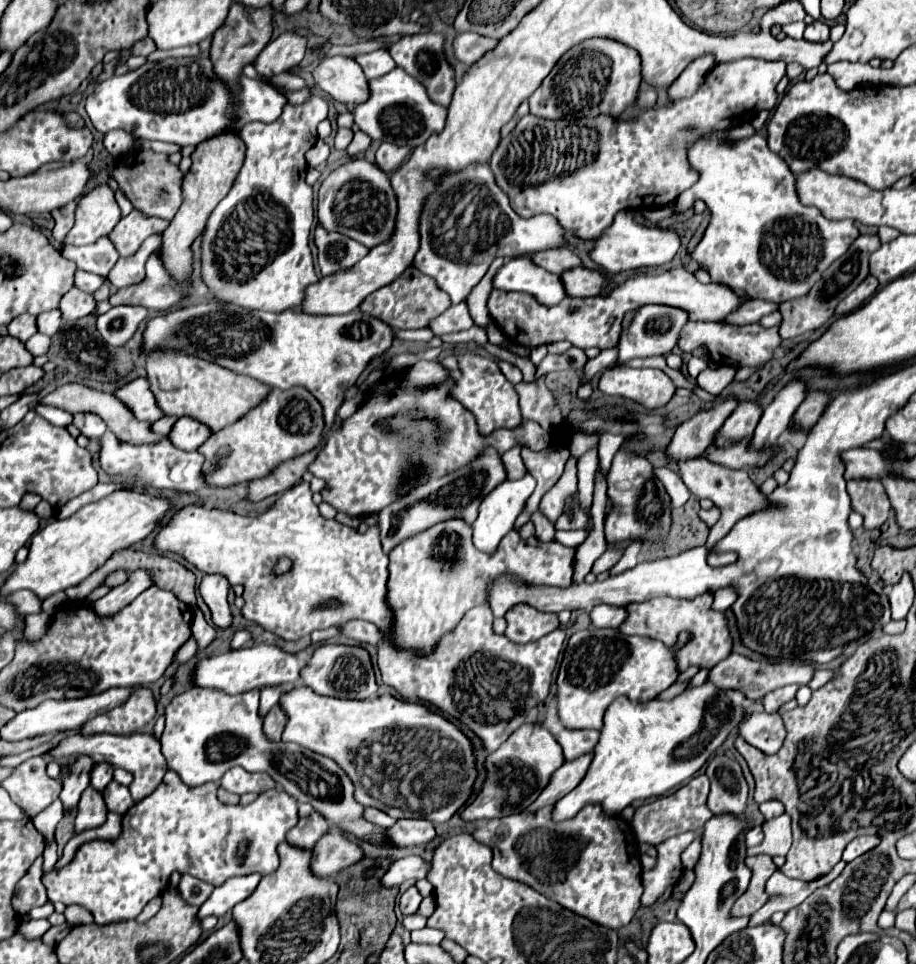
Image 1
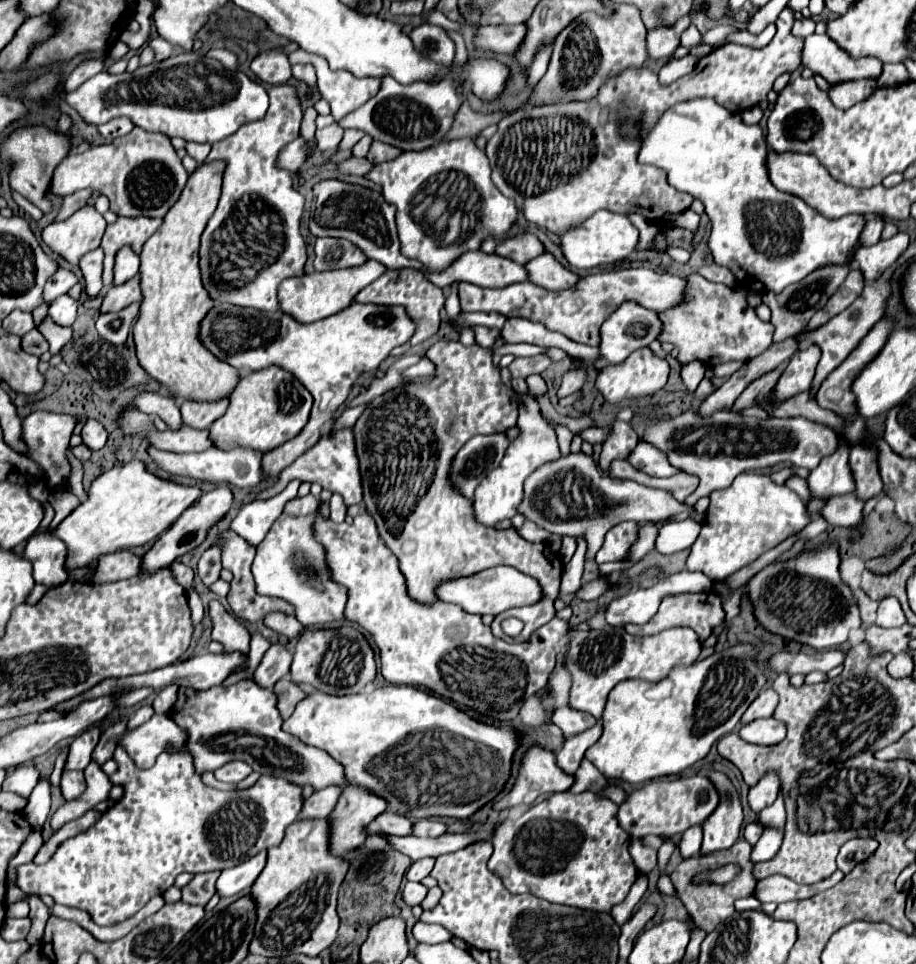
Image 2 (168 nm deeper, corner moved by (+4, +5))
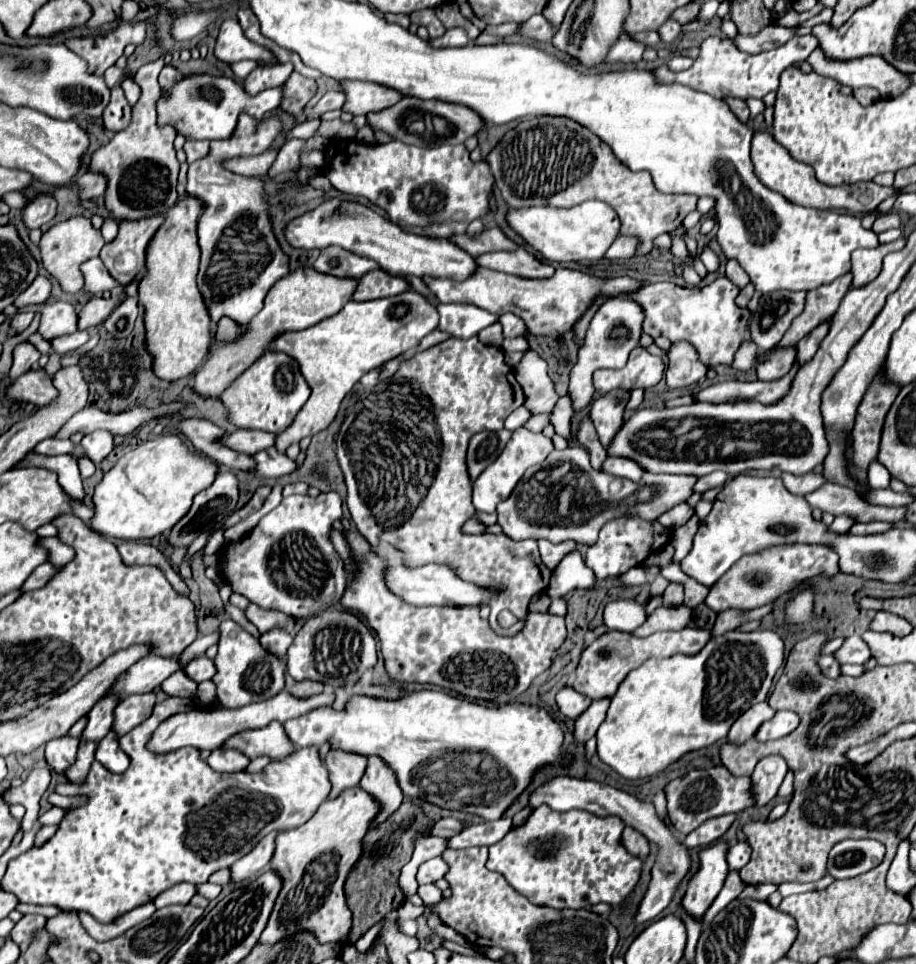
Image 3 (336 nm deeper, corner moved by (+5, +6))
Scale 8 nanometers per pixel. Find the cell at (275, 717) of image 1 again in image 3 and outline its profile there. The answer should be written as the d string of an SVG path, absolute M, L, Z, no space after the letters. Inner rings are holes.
M286 674L286 692L290 692L292 696L296 698L310 698L314 694L320 694L324 692L324 684L318 684L318 682L312 682L312 680L304 680L304 682L296 682L292 680L288 674Z

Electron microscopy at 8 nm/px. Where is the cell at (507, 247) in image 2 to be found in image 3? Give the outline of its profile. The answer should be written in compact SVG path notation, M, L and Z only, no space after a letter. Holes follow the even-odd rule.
M490 228L490 230L484 230L480 236L452 236L450 238L454 244L458 244L460 248L464 248L466 252L470 252L472 256L480 256L480 254L486 254L486 252L502 252L502 250L514 250L514 248L520 248L516 242L512 242L504 232L502 228Z

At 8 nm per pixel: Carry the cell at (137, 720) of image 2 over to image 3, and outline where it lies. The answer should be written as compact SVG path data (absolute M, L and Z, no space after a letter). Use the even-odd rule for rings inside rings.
M166 698L156 704L150 718L132 728L120 738L120 748L130 756L130 768L124 774L112 774L98 762L92 764L90 774L82 786L60 784L58 794L90 796L86 806L70 808L60 822L60 830L42 846L12 858L2 878L2 888L28 904L54 904L60 910L84 910L98 922L112 922L132 908L154 900L160 892L180 882L206 882L208 876L220 868L232 866L246 856L266 834L284 832L304 824L330 792L326 766L318 758L318 750L302 748L282 762L270 762L262 772L248 774L218 774L200 760L196 748L180 748L168 754L146 752L150 732L162 720L176 712L192 710L194 702L186 698Z

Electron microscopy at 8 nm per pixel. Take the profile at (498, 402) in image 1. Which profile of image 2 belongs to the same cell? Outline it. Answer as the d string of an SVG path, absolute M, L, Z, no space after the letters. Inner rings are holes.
M437 341L433 347L429 347L429 351L425 353L427 355L427 359L431 359L433 361L433 365L435 365L435 375L433 375L433 379L429 381L431 383L431 389L427 389L427 383L425 381L403 381L401 385L397 385L395 389L391 389L391 391L387 391L387 393L383 393L383 395L379 395L379 397L375 397L371 403L367 403L367 407L365 407L365 411L361 413L361 417L357 419L357 423L353 425L353 435L355 435L355 453L357 453L357 459L359 459L359 471L361 471L361 485L363 485L363 503L365 503L365 507L367 507L367 511L373 515L373 519L375 519L375 523L377 523L377 529L379 529L379 535L381 535L381 539L385 541L385 545L397 555L397 559L399 559L399 565L401 565L401 571L405 573L405 579L407 579L407 589L409 589L409 593L411 593L411 597L415 597L417 601L427 601L427 603L431 603L431 601L435 601L435 585L439 585L439 581L447 581L447 579L451 579L451 577L465 577L465 575L473 575L473 573L478 573L483 571L483 569L487 569L487 567L497 567L497 565L509 565L509 567L519 567L519 571L521 573L525 573L525 575L529 575L529 577L533 577L533 579L537 579L539 581L539 585L541 585L541 593L543 593L543 597L539 599L534 605L525 605L524 607L515 607L513 609L507 609L507 611L503 611L503 613L499 613L499 615L495 615L495 619L493 619L493 623L491 623L491 631L493 631L493 635L495 637L499 637L497 633L503 633L501 631L501 621L505 619L505 617L517 617L524 623L524 628L515 639L509 639L509 637L501 637L501 639L507 639L507 641L511 641L511 643L519 643L524 642L529 639L529 635L537 630L541 625L545 625L548 623L553 617L556 615L556 611L554 608L554 601L559 595L559 585L561 585L561 573L563 573L563 563L561 563L561 559L555 555L555 553L551 553L549 549L547 549L547 543L529 543L529 541L525 541L523 537L519 537L517 533L515 533L515 529L503 529L503 531L495 531L495 529L491 529L491 527L485 527L485 525L479 525L477 523L477 519L475 519L475 513L473 513L473 501L471 499L467 499L467 497L463 497L461 493L459 493L459 489L455 489L455 485L451 483L451 479L449 479L449 473L451 473L451 463L453 463L453 459L455 459L455 455L457 455L457 451L471 439L471 437L475 437L475 435L491 435L491 433L497 433L497 431L507 431L507 429L511 429L515 423L517 423L517 409L519 409L519 403L517 403L517 397L513 395L513 389L509 389L503 381L501 381L501 375L499 375L499 367L495 367L493 364L491 350L483 347L479 347L479 345L471 345L471 347L465 347L465 345L461 345L459 341ZM391 411L403 411L403 425L399 423L395 423L395 419L385 419L385 421L381 421L381 413L391 413Z

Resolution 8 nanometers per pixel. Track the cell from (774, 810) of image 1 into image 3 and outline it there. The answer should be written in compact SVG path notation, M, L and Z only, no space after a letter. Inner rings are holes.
M766 756L758 762L752 774L754 806L764 806L776 796L786 772L788 772L788 764L780 756Z

